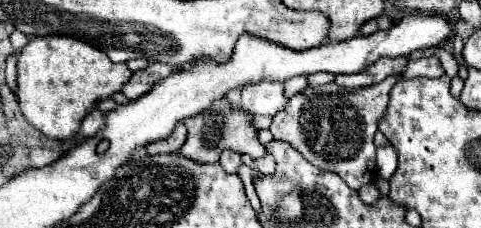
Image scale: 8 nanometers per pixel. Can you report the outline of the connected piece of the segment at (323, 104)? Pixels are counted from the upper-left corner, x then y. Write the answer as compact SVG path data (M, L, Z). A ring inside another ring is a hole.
M399 77L385 79L377 85L369 87L359 87L359 89L343 89L335 83L323 85L323 87L305 87L301 93L291 97L285 105L283 111L279 111L273 117L273 123L269 131L273 133L273 139L281 139L291 143L309 163L313 163L319 169L327 169L337 173L351 189L359 189L375 179L375 145L373 145L373 135L377 131L379 119L385 115L387 105L389 105L389 91L397 83Z

